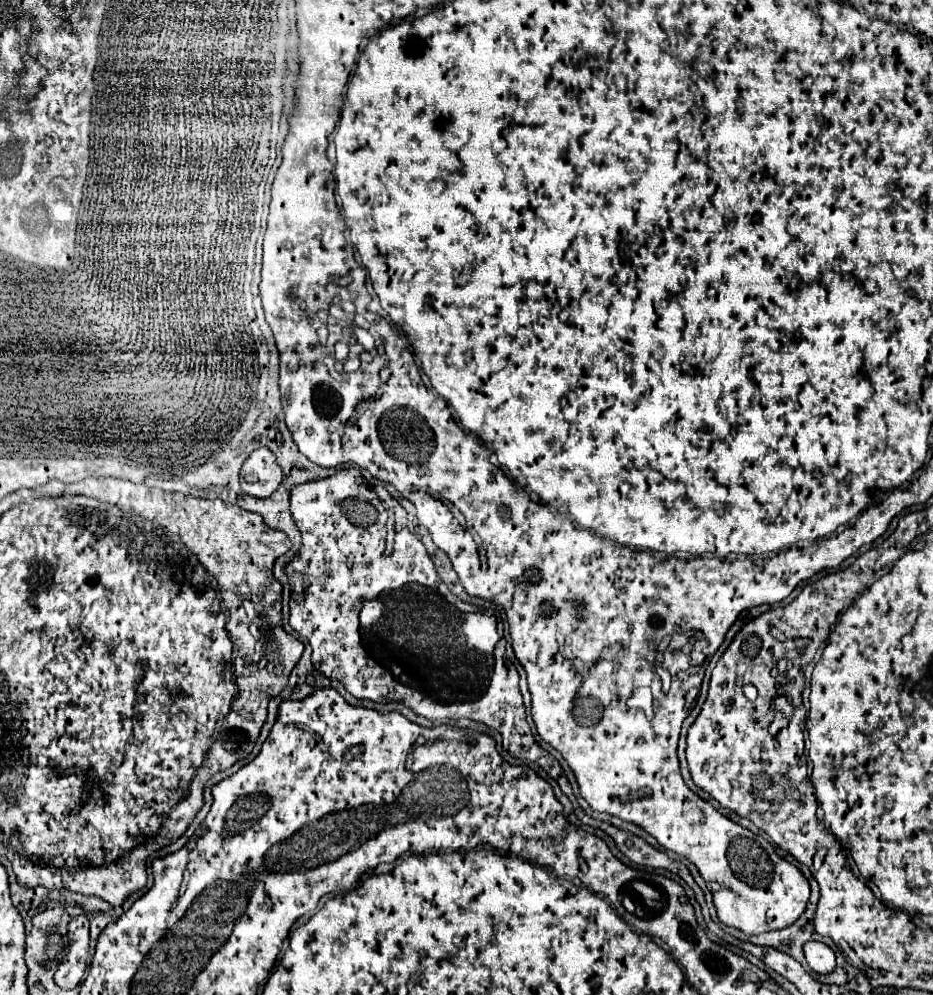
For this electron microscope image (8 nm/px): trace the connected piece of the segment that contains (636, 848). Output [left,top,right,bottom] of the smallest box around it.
[603,822,703,892]

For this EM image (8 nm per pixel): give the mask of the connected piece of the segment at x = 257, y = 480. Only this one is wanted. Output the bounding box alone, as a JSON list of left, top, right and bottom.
[241,448,283,496]

